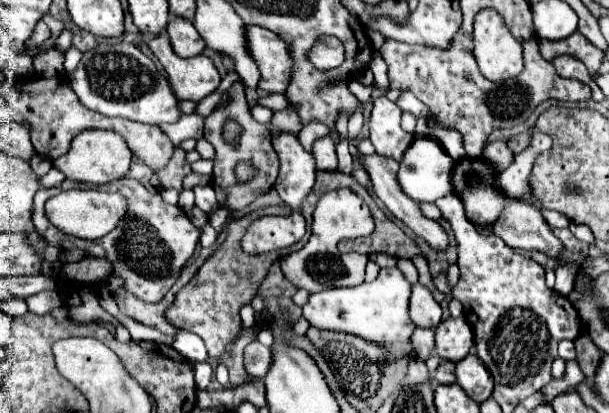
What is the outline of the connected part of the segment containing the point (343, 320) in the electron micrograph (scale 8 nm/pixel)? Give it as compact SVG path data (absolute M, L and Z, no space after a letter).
M398 267L380 269L378 277L372 283L362 283L358 287L346 289L326 289L310 295L308 303L302 309L302 315L314 327L360 335L394 351L410 351L410 335L414 331L414 323L408 315L410 293L412 285Z

